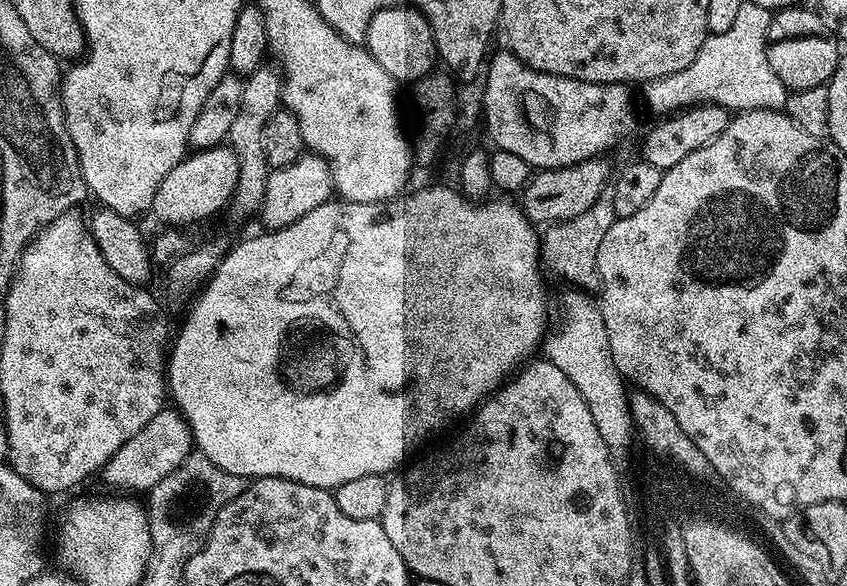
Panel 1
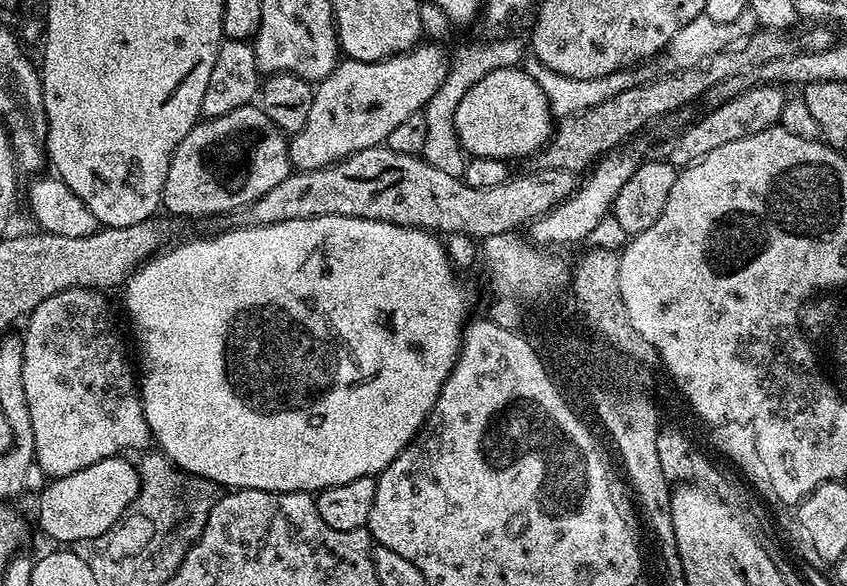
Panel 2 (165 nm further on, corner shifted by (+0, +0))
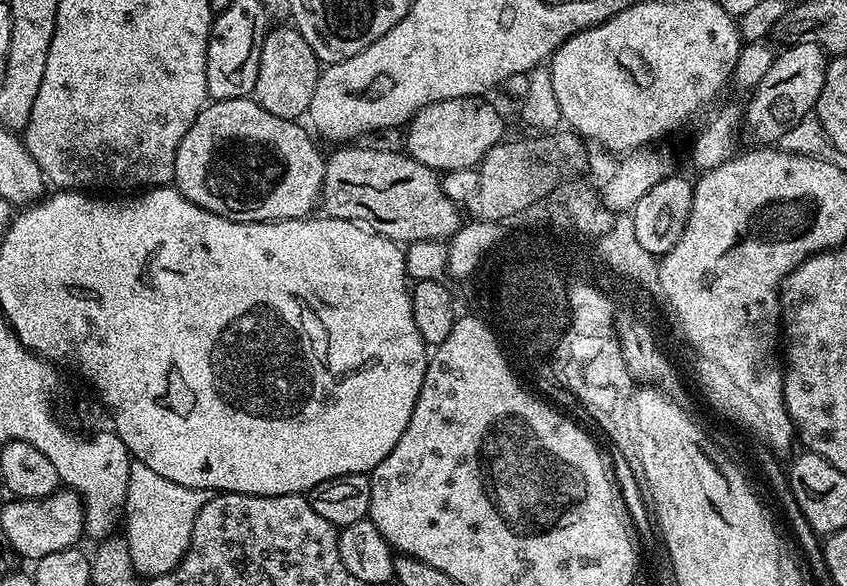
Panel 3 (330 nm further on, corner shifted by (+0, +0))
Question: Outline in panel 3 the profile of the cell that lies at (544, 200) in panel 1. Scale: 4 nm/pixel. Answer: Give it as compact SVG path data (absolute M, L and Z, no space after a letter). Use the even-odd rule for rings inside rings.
M342 146L333 156L327 157L324 166L324 185L320 191L323 215L333 220L350 220L397 242L415 240L447 241L462 225L461 205L454 203L440 185L435 168L418 162L403 151L366 150L359 146Z

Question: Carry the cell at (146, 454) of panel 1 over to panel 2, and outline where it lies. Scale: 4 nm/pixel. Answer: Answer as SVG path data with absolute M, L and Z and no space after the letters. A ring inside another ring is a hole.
M121 454L119 456L111 456L110 458L102 458L102 462L94 462L94 466L86 466L86 470L78 470L74 474L66 474L65 476L57 476L55 478L49 479L47 481L48 485L44 488L44 493L40 496L40 528L49 536L52 540L61 540L61 545L64 546L76 546L76 543L81 540L81 542L87 542L90 540L96 540L98 537L104 535L106 530L110 530L120 521L120 516L124 511L130 506L130 502L134 502L134 498L138 494L140 489L140 474L135 463L132 464L128 461L129 457L127 455Z

